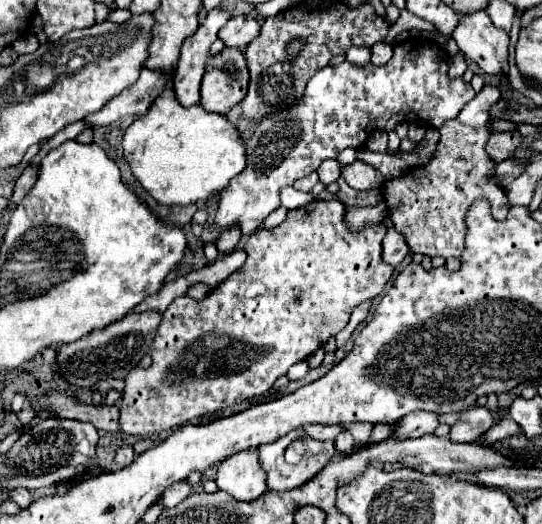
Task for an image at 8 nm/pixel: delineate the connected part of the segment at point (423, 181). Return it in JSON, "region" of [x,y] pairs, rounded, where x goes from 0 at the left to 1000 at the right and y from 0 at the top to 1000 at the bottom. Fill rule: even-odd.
{"region":[[[827,229],[808,244],[815,263],[804,282],[801,302],[782,317],[764,317],[749,332],[716,344],[708,351],[708,378],[716,389],[727,435],[745,450],[756,481],[782,489],[849,492],[860,454],[860,408],[875,382],[897,378],[904,385],[904,405],[911,416],[930,420],[941,389],[908,344],[911,305],[897,294],[893,275],[904,263],[897,240],[867,244],[845,229]]]}

